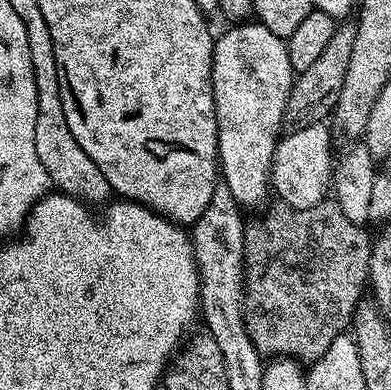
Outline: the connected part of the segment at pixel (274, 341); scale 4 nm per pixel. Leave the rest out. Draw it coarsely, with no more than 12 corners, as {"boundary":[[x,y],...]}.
{"boundary":[[334,201],[268,205],[243,247],[260,356],[352,325],[372,235]]}

